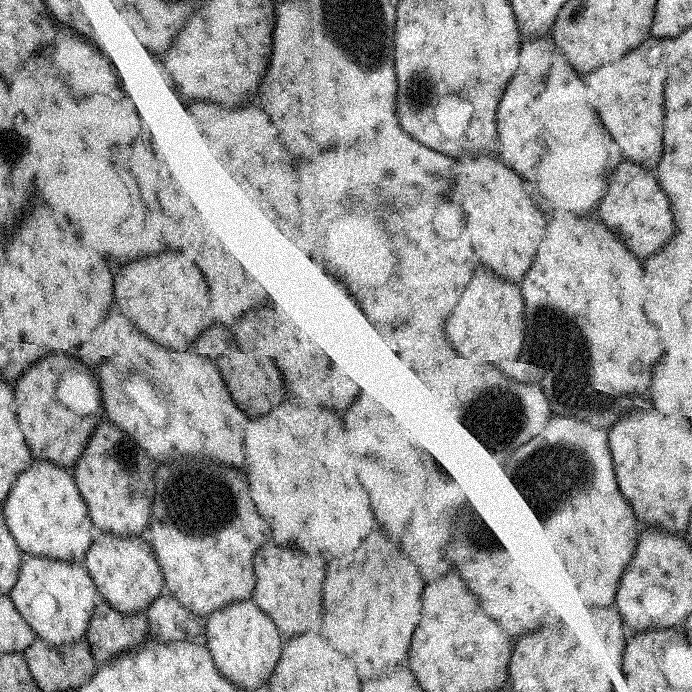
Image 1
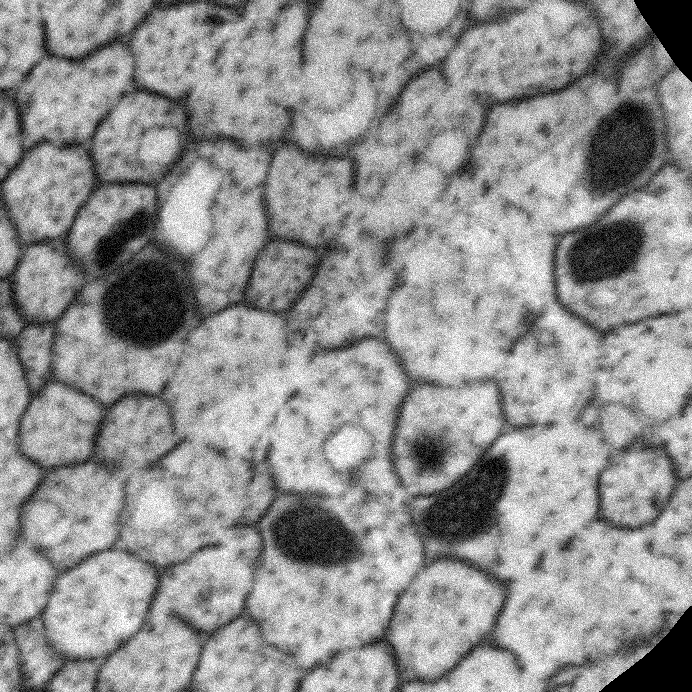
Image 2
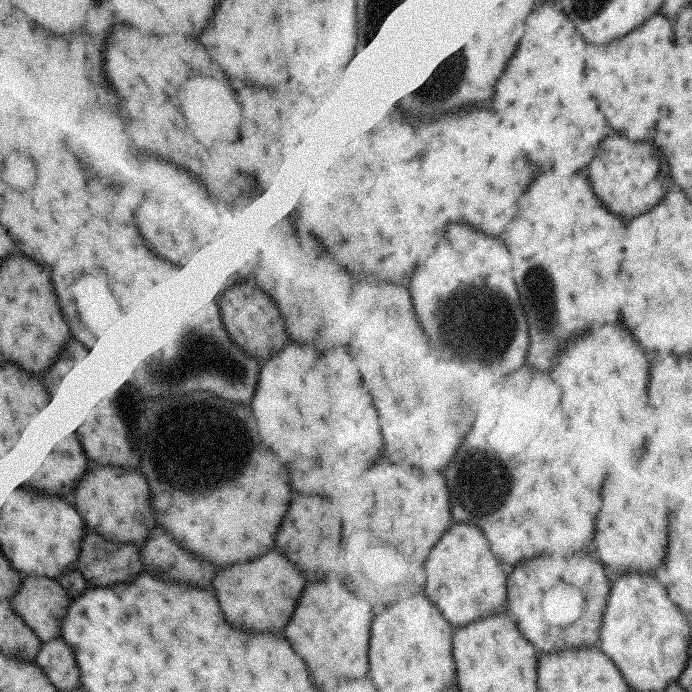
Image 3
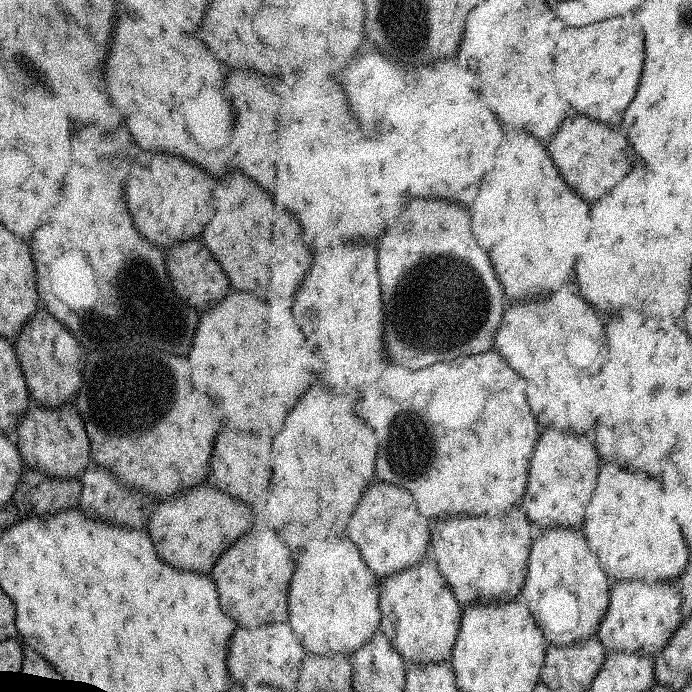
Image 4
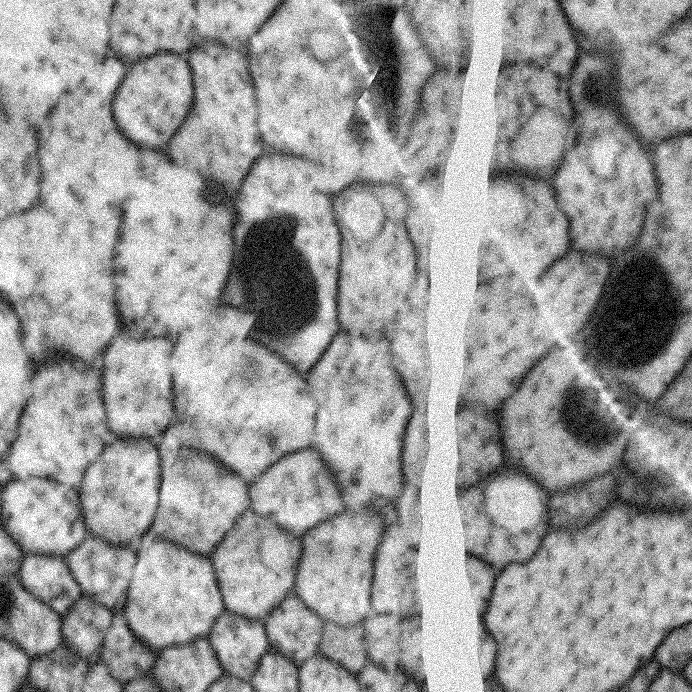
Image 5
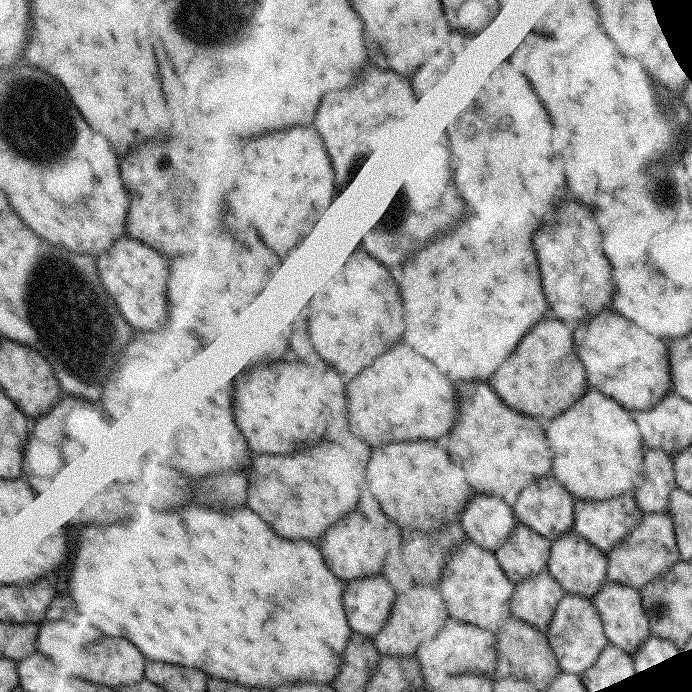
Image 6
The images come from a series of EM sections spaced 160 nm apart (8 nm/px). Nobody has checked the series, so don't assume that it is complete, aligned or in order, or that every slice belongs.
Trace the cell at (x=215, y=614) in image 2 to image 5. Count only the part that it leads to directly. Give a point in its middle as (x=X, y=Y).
(x=294, y=493)

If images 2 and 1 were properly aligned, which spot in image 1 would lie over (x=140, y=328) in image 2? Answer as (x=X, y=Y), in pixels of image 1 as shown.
(x=209, y=503)

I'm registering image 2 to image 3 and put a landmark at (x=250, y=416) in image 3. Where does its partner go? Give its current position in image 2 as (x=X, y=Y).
(x=211, y=308)

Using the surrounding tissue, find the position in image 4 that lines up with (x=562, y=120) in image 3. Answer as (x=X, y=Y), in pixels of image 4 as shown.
(x=532, y=109)

